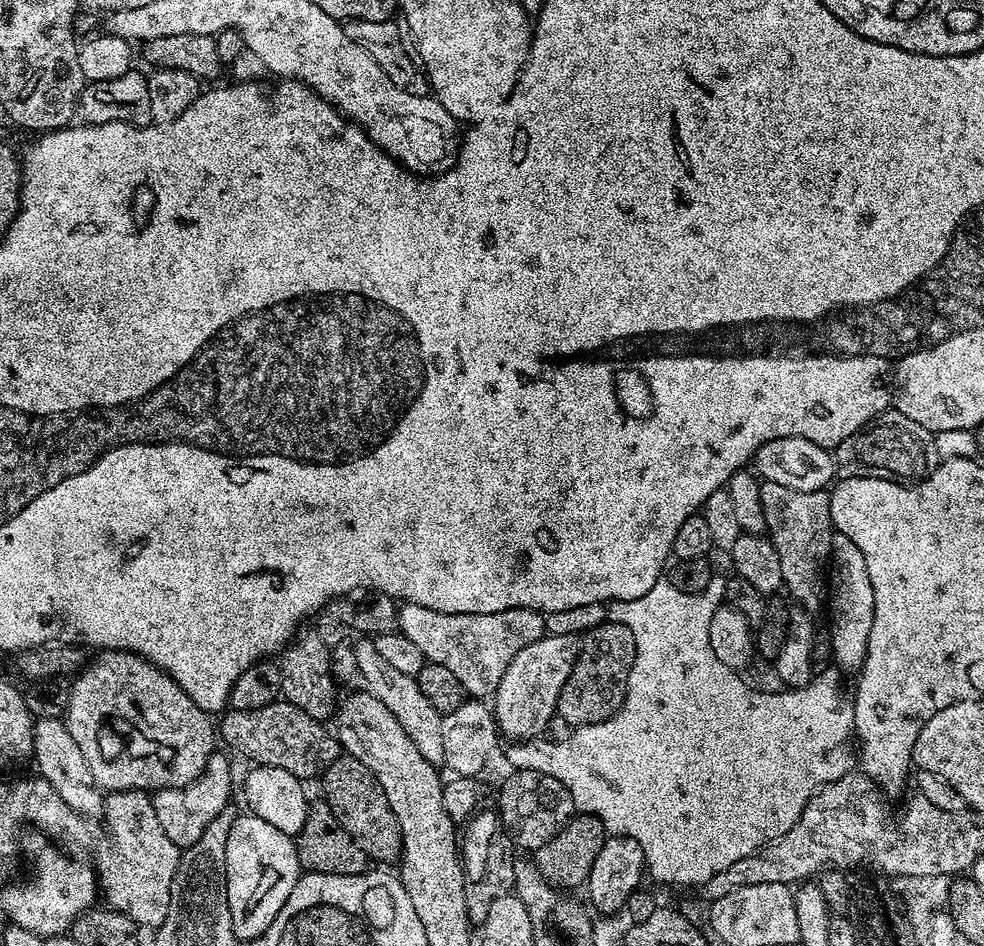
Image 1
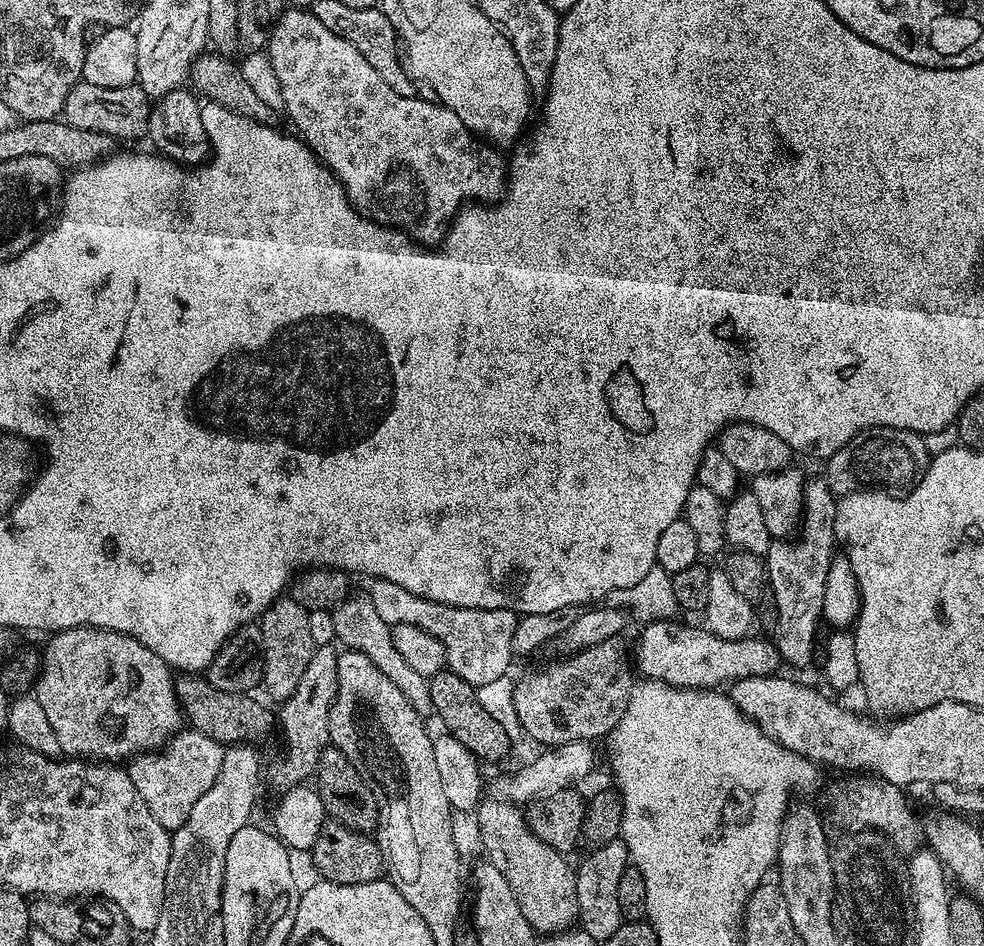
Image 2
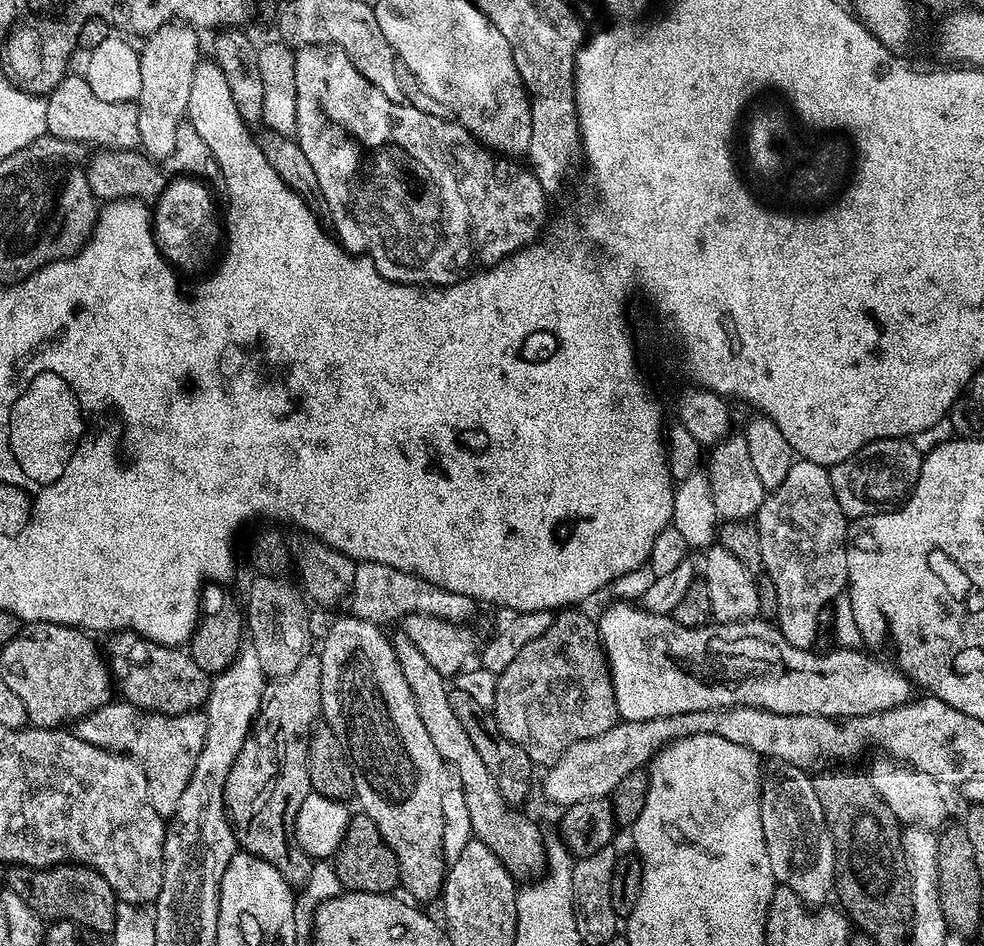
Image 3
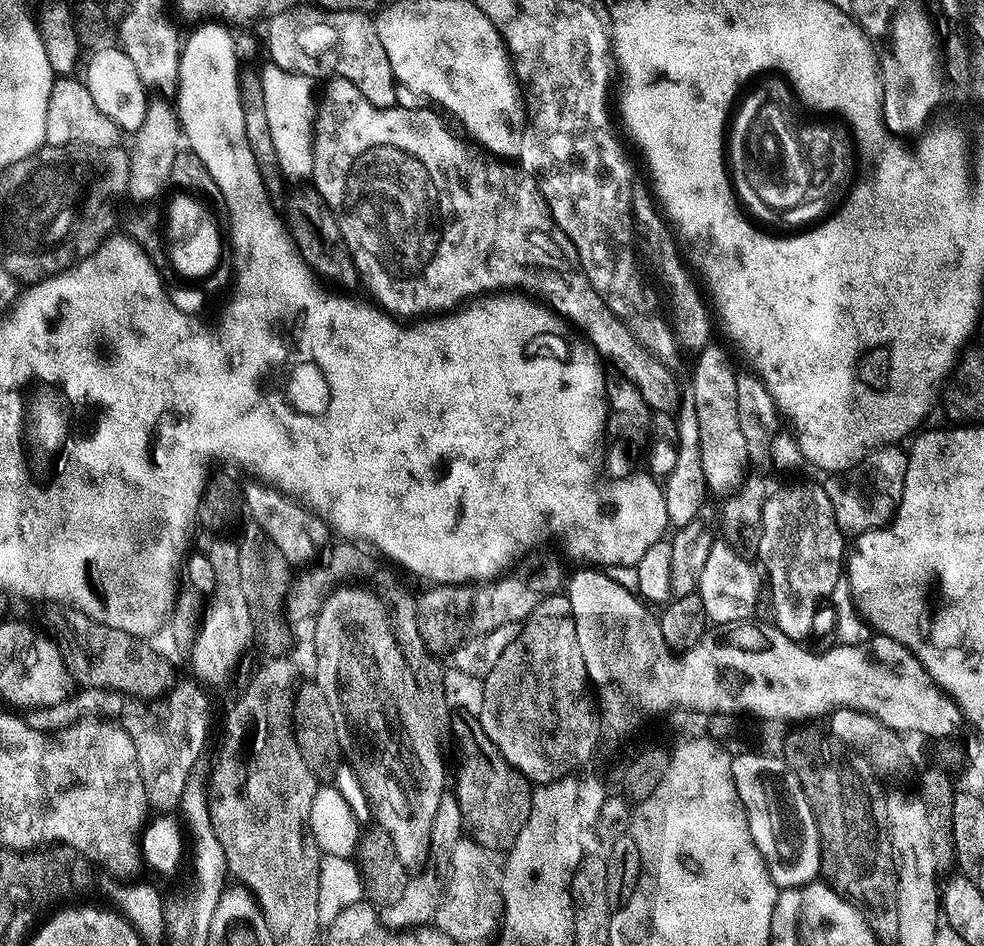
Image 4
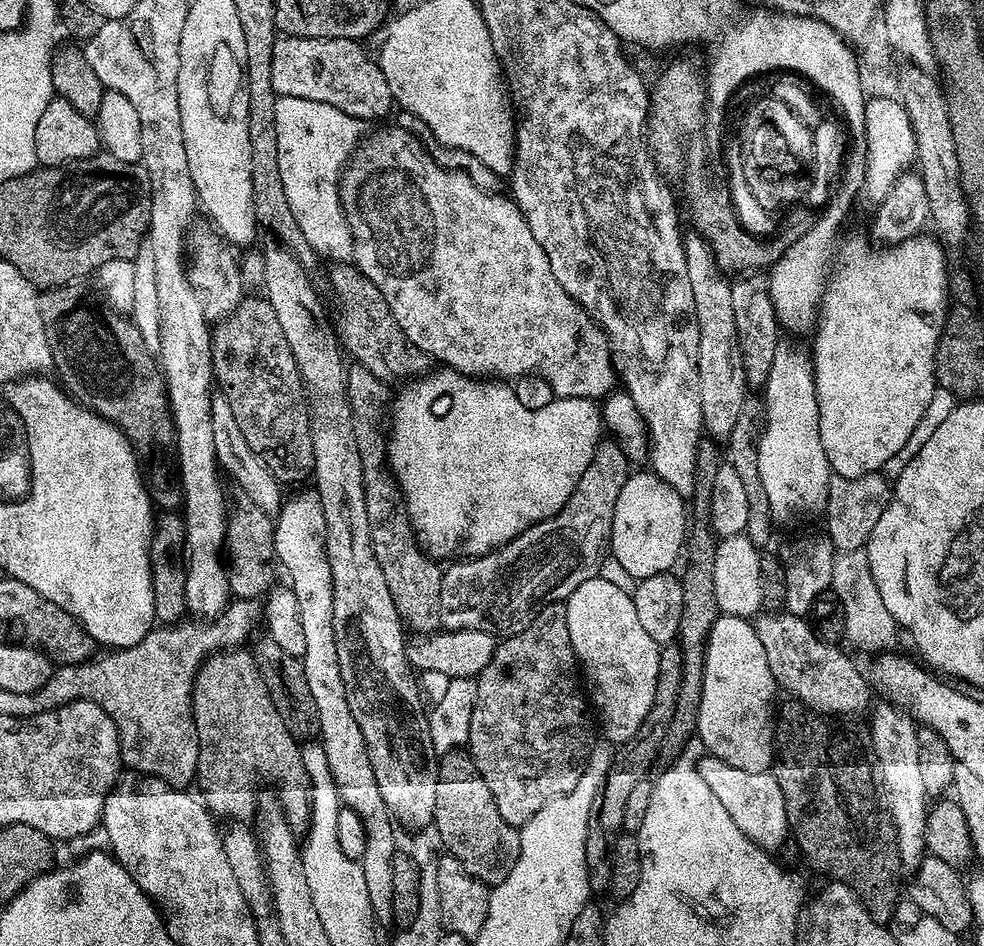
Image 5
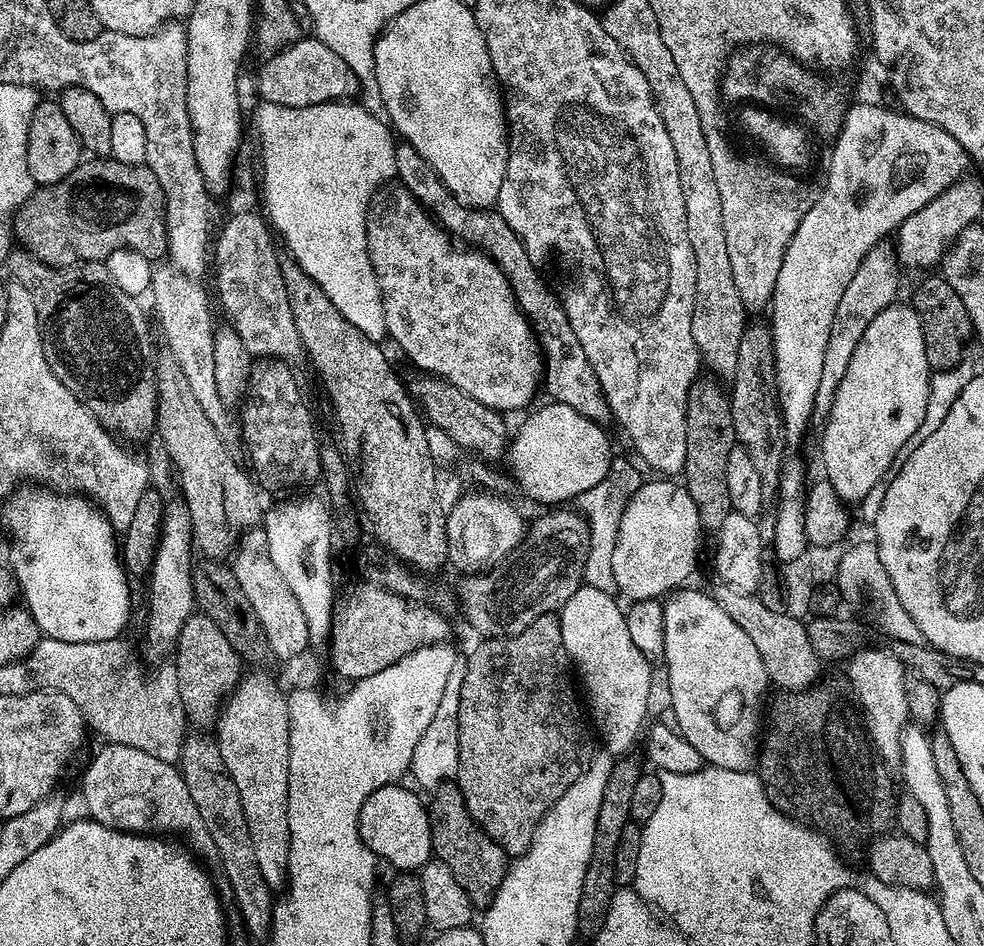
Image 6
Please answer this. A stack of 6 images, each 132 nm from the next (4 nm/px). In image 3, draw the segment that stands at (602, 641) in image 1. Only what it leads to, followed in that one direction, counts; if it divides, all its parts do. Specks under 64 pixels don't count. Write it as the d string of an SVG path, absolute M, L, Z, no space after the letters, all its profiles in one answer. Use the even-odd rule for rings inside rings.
M569 606L557 611L550 622L550 630L546 630L546 634L541 634L539 638L534 638L534 642L526 642L526 646L518 654L518 658L514 658L514 662L510 662L510 666L506 666L506 670L499 672L496 677L496 700L490 711L496 718L498 730L506 738L510 738L510 742L514 742L519 748L526 750L526 754L536 766L540 766L540 764L551 766L562 758L564 751L570 746L574 746L574 742L582 742L586 738L598 738L598 734L606 734L606 730L610 730L618 722L612 678L608 670L608 659L605 658L604 648L600 645L600 630L597 621L593 617L591 620L586 613L580 611L584 610L576 606Z

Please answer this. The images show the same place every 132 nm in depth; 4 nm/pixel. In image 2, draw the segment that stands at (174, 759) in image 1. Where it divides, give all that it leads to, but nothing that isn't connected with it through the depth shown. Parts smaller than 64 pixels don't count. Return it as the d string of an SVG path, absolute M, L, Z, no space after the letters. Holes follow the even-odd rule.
M65 628L51 637L42 651L40 676L34 694L58 738L61 753L68 758L95 758L100 762L127 762L141 752L163 748L181 731L186 717L176 697L173 669L154 650L132 636L109 628Z

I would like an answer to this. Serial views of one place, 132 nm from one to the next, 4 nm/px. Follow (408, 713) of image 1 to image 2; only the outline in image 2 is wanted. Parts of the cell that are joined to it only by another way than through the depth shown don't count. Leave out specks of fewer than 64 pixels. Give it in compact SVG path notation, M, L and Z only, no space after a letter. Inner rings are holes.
M349 595L331 609L331 616L332 632L344 643L345 649L366 654L366 658L370 658L370 662L374 662L374 666L378 666L378 670L382 670L382 674L386 674L390 678L390 682L394 682L394 686L398 686L398 690L402 690L402 694L406 694L410 706L414 706L418 715L427 717L433 711L430 702L429 677L417 674L402 658L402 654L398 654L398 649L394 647L392 625L382 622L378 610L374 610L371 595Z

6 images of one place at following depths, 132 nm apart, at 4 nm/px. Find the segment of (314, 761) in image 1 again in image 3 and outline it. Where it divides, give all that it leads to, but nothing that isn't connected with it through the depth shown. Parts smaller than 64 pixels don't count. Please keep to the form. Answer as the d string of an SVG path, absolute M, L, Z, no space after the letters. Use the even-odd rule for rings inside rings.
M116 630L107 637L106 663L117 689L124 691L123 699L145 712L161 712L177 716L203 709L212 689L209 673L194 662L183 647L155 644L136 632Z

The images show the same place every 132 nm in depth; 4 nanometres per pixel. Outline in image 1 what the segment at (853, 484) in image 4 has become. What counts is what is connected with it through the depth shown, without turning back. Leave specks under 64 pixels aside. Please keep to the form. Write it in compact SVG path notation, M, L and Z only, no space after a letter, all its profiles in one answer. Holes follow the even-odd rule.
M881 412L868 424L864 424L850 438L846 438L834 449L836 457L836 474L841 480L846 478L882 478L897 482L919 482L931 474L942 459L942 453L936 449L937 437L926 426L914 422L914 418L906 418L901 412Z

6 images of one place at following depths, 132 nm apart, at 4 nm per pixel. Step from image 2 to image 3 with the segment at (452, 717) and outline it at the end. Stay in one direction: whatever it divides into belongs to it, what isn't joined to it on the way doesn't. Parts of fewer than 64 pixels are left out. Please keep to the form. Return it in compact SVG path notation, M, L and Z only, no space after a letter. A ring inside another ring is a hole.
M453 687L448 697L454 715L458 717L458 722L462 722L470 742L474 742L474 750L478 750L482 762L486 762L486 770L490 770L490 774L496 780L502 798L513 806L520 806L532 788L532 771L534 771L532 759L526 754L526 750L522 750L517 744L510 742L510 738L500 733L495 716L489 709L478 706L478 702L470 698L470 694L462 694L462 690Z

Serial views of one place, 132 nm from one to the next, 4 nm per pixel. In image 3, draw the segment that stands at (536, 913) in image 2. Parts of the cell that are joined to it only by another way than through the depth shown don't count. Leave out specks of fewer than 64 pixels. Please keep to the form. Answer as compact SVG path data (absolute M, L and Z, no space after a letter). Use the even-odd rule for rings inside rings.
M403 630L391 633L392 649L402 666L402 675L414 694L414 706L418 706L418 715L422 717L422 726L426 726L426 734L434 741L434 750L443 758L445 765L453 768L462 778L462 794L466 794L466 807L470 814L470 826L475 839L481 840L496 857L506 866L506 870L517 881L528 882L539 877L546 868L546 836L540 833L540 828L528 816L523 816L520 810L514 810L513 805L502 798L497 788L497 782L486 770L486 762L482 762L478 750L474 750L474 742L470 742L462 722L454 715L450 707L449 681L434 666L430 666L414 642L406 638Z

